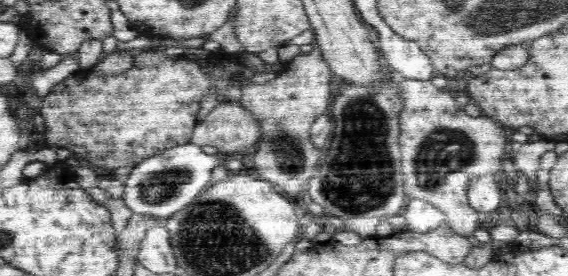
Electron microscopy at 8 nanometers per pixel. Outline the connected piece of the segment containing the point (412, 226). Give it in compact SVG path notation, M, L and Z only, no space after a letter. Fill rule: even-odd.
M410 199L401 212L411 232L431 232L445 224L446 214L427 201Z

